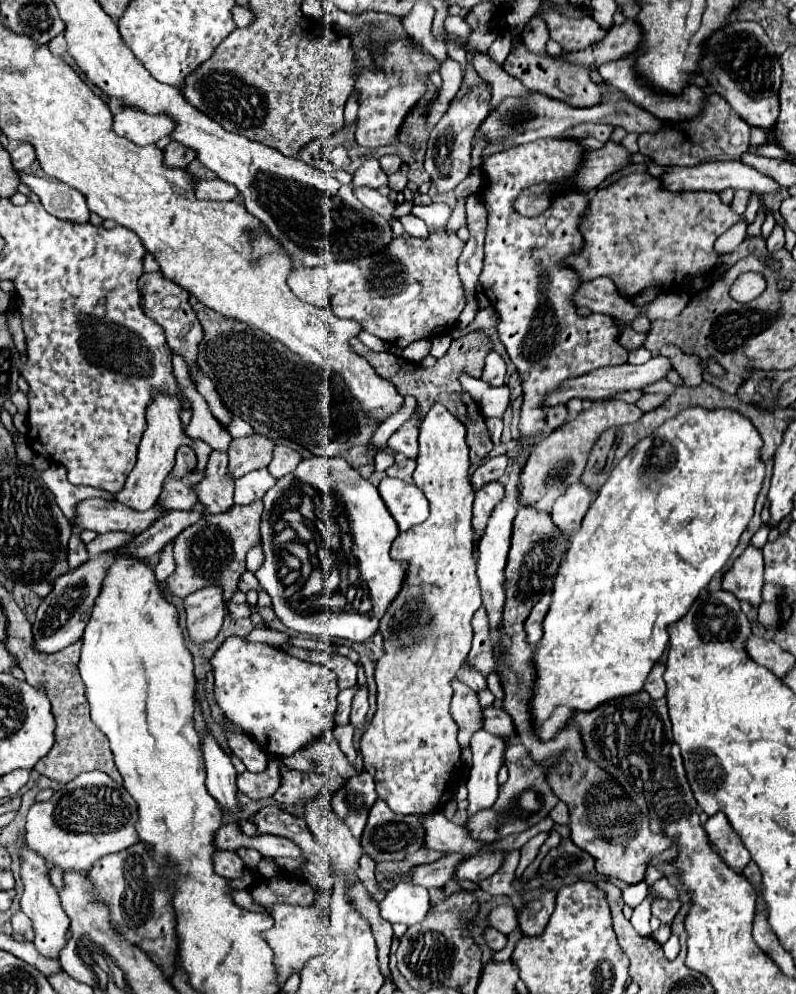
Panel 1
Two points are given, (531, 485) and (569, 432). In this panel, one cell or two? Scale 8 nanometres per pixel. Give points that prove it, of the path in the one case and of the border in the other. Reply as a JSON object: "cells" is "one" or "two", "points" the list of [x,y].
{"cells":"one","points":[[556,457]]}

